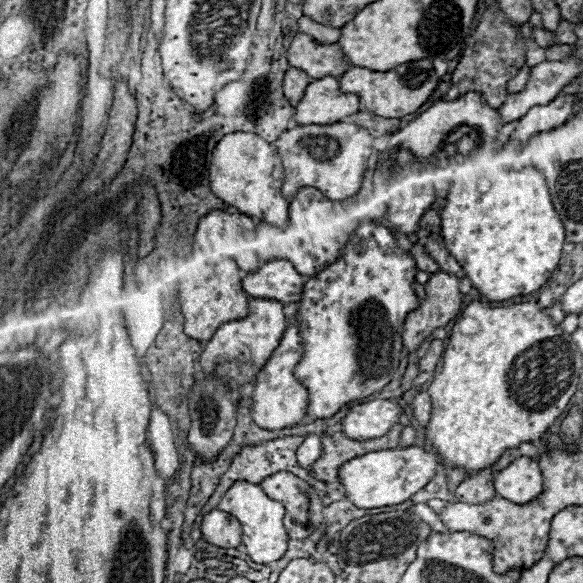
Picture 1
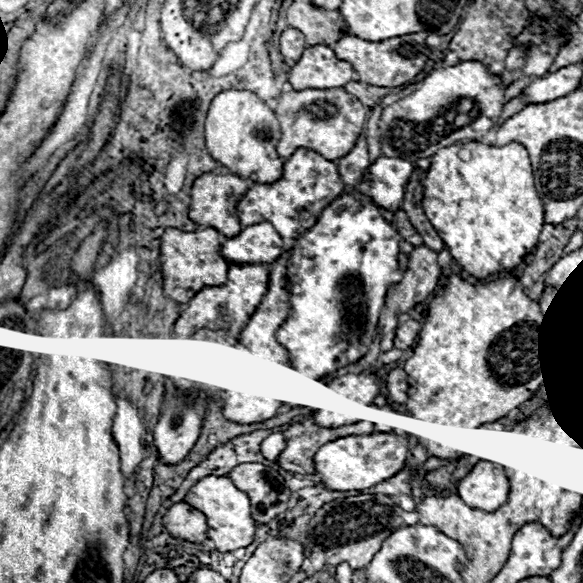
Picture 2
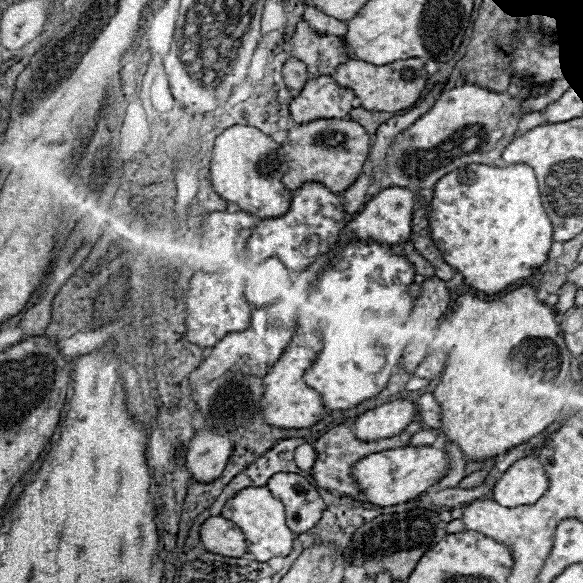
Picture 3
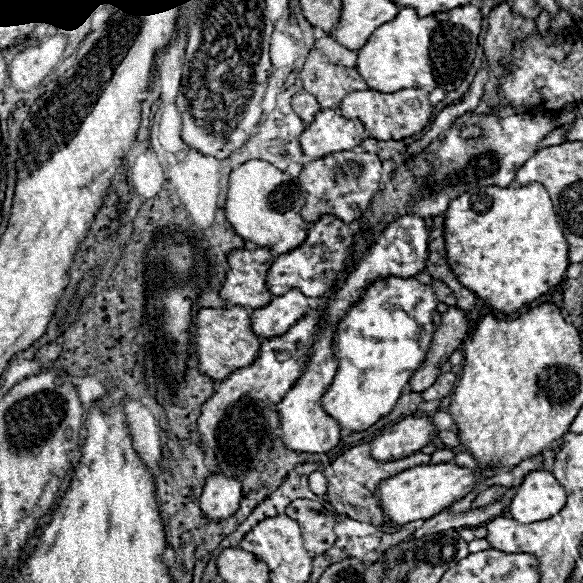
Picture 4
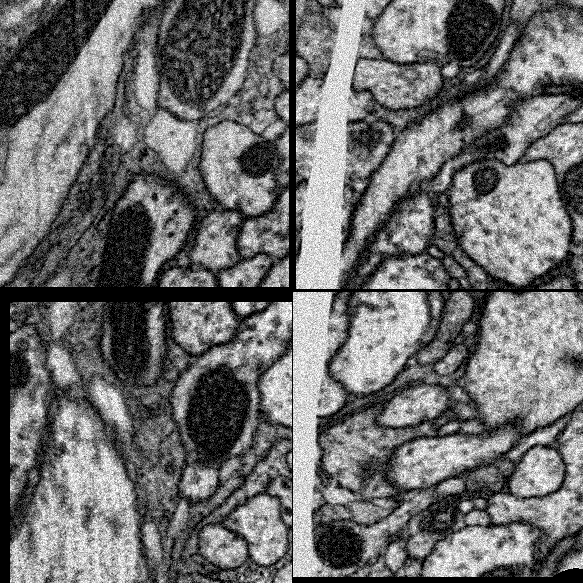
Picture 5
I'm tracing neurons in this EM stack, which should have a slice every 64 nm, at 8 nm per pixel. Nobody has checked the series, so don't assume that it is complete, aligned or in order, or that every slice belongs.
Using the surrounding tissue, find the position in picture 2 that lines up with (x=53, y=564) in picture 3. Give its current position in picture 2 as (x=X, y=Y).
(x=16, y=546)

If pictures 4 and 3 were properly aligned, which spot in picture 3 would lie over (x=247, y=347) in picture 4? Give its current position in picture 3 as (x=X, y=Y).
(x=240, y=317)

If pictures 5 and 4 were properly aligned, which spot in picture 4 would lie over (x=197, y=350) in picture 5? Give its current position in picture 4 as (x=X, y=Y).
(x=223, y=376)

